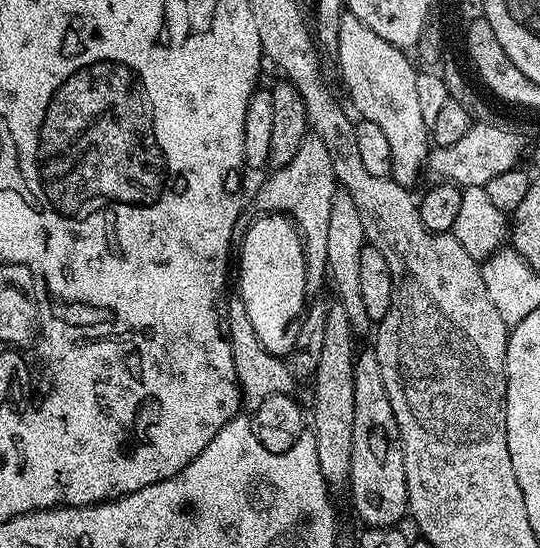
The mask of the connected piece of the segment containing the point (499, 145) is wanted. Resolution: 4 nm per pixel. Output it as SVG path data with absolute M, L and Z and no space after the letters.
M472 123L467 133L453 146L432 147L425 165L426 171L435 175L434 179L448 184L458 184L460 188L482 188L489 178L505 174L505 170L516 167L523 156L523 136L507 124Z

